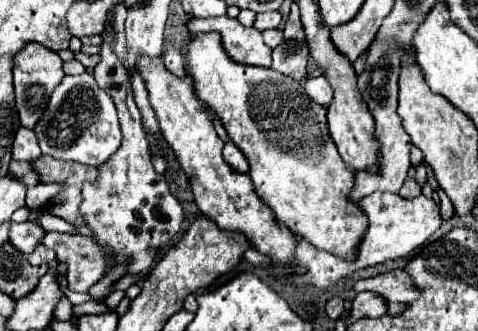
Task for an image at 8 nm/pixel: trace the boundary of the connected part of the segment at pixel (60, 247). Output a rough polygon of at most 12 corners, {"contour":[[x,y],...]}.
{"contour":[[46,232],[42,244],[68,266],[68,290],[102,278],[106,252],[90,236]]}

